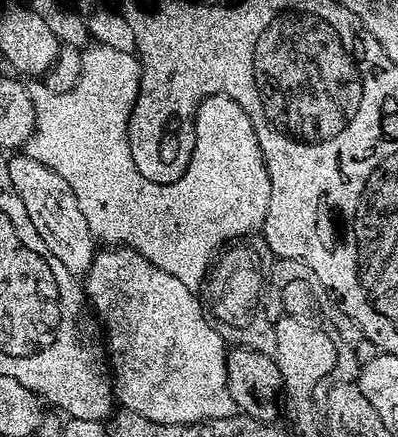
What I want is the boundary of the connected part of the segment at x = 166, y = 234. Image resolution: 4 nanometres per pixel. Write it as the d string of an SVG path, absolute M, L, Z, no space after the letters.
M91 44L83 50L81 80L77 84L77 88L58 94L57 92L49 92L49 88L42 81L28 81L26 87L29 96L33 100L33 108L35 109L35 130L31 133L31 139L27 141L25 152L33 160L39 160L41 164L45 164L45 168L53 168L53 172L57 172L57 176L61 176L61 180L65 180L65 184L69 184L69 188L73 188L73 192L77 196L77 204L81 204L81 216L85 216L85 224L89 224L92 236L100 243L122 244L124 247L136 250L138 254L145 256L145 260L149 260L157 268L161 268L161 272L169 272L169 276L175 276L177 280L181 280L181 284L199 288L204 285L213 265L213 259L220 253L221 248L226 247L232 240L239 240L244 236L251 236L256 232L262 231L263 221L269 208L269 196L271 195L269 172L263 163L263 153L257 144L257 136L253 132L253 124L249 120L249 116L245 116L242 108L229 96L216 94L213 98L213 103L215 102L215 143L212 144L211 150L204 152L204 162L199 162L196 166L195 163L188 165L186 172L176 182L168 186L158 186L149 180L145 180L141 176L141 172L137 172L137 168L133 164L131 153L129 152L129 144L127 143L127 121L131 115L133 104L139 95L139 67L139 60L135 54L119 52L115 48Z

